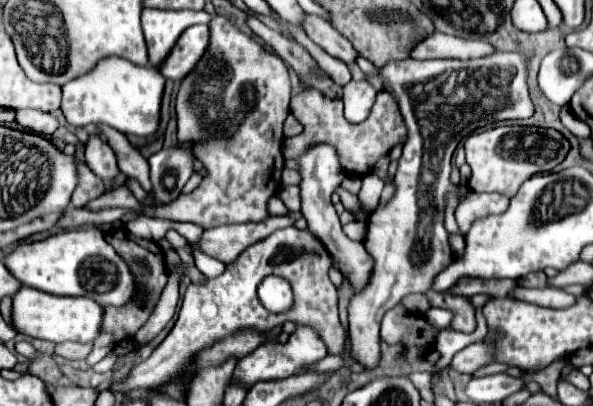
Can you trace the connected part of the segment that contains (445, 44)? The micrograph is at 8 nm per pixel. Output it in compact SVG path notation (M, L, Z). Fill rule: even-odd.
M435 33L413 49L413 59L479 59L493 55L495 47L485 39L461 39Z

